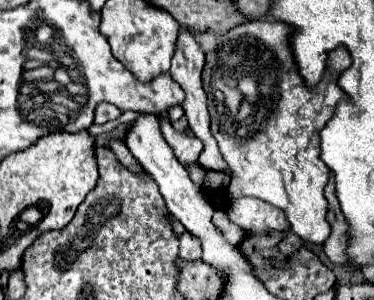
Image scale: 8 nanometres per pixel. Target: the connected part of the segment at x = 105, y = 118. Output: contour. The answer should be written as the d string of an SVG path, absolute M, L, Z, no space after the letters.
M101 102L97 108L95 108L95 124L105 124L105 122L111 122L111 120L117 120L121 116L121 110L109 102Z

